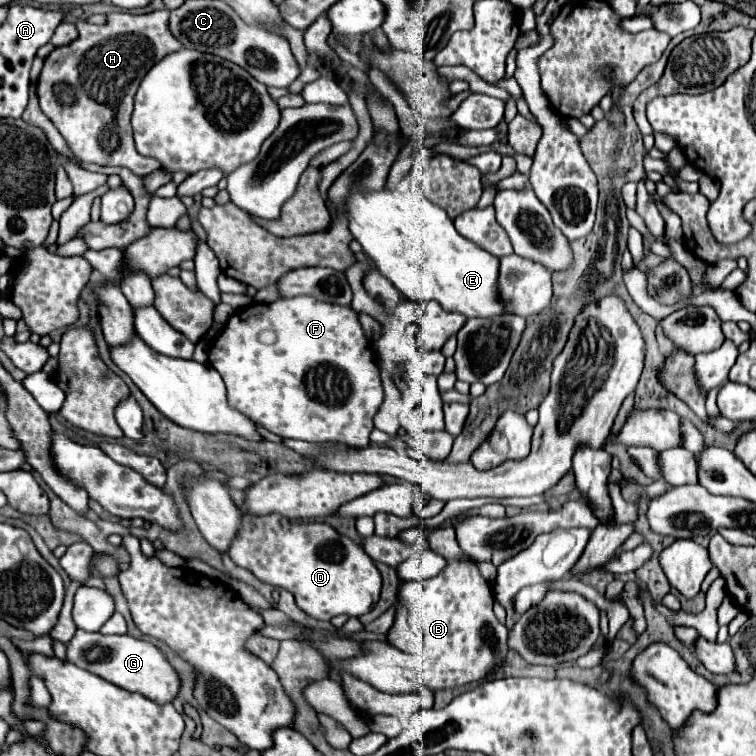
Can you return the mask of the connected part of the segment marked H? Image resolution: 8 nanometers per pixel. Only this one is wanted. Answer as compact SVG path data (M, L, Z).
M156 10L142 16L114 12L104 26L78 20L78 38L66 46L54 48L44 60L36 90L40 108L80 160L100 166L124 166L138 176L162 168L158 160L136 152L130 116L136 90L146 72L160 58L182 48L172 36L168 20L168 10Z

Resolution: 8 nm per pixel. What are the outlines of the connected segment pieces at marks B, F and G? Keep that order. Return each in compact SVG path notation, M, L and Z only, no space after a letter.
M446 560L446 568L424 582L402 582L398 598L408 610L408 624L414 634L414 656L424 664L422 682L430 690L456 688L482 680L504 662L508 652L508 628L492 612L492 588L482 578L476 560Z
M294 296L294 298L282 298L274 304L258 304L254 302L252 306L238 310L224 326L224 330L220 332L220 336L212 342L210 348L210 358L208 362L218 370L218 374L222 376L226 390L228 390L228 402L230 406L234 406L236 410L240 410L244 416L248 416L254 422L260 422L264 428L268 428L270 432L282 436L282 438L298 438L298 440L306 440L306 442L342 442L348 444L352 448L364 448L370 444L368 436L374 428L374 414L378 412L382 400L384 400L384 390L382 390L382 380L380 380L380 372L376 366L376 358L374 352L364 336L364 330L360 326L358 314L350 308L350 306L340 306L340 304L330 304L330 302L320 302L314 296Z
M76 630L74 638L66 644L68 646L68 662L128 690L154 700L156 704L172 702L180 690L180 676L170 666L164 652L160 652L154 644L146 640L136 640L128 634L124 636L104 636L100 632L84 632Z

